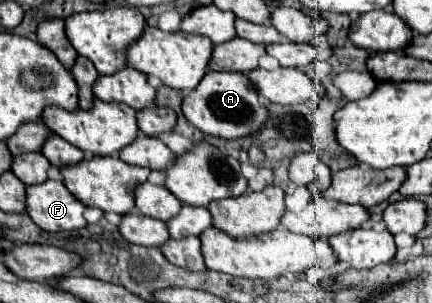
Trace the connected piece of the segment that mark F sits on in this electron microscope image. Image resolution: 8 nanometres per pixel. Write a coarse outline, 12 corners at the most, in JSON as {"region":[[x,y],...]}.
{"region":[[62,181],[26,187],[26,213],[44,231],[86,225]]}

